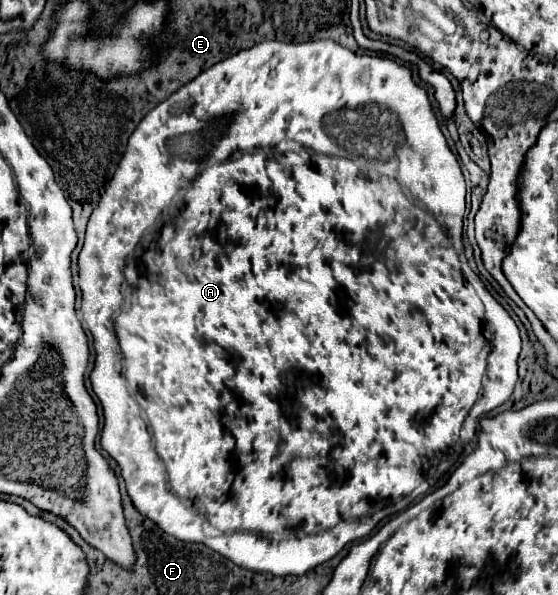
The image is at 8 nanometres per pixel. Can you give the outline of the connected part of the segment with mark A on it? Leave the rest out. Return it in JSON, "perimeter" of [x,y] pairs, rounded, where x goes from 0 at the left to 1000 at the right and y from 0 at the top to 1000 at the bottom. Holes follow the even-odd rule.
{"perimeter":[[[573,66],[573,69],[548,69],[548,72],[502,72],[502,69],[473,69],[473,72],[466,72],[466,76],[455,76],[455,79],[452,79],[452,82],[437,82],[437,86],[430,86],[430,89],[423,89],[423,92],[416,92],[416,96],[409,96],[409,99],[401,99],[401,103],[394,103],[394,106],[387,106],[387,109],[380,109],[380,116],[369,116],[369,119],[366,119],[366,123],[358,123],[358,126],[355,126],[355,129],[351,129],[351,133],[344,133],[344,136],[341,136],[341,139],[337,139],[337,143],[330,143],[330,146],[323,146],[323,150],[319,150],[319,153],[315,153],[315,156],[312,156],[312,160],[308,160],[308,163],[301,163],[301,166],[297,166],[297,170],[290,170],[290,173],[287,173],[287,176],[283,176],[283,180],[280,180],[280,183],[272,183],[272,187],[269,187],[269,190],[265,190],[265,197],[258,197],[258,203],[251,203],[251,210],[247,210],[247,213],[244,213],[244,217],[240,217],[240,224],[237,224],[237,230],[233,230],[233,237],[229,237],[229,247],[226,247],[226,257],[222,257],[222,264],[219,264],[219,267],[215,267],[215,277],[211,277],[211,284],[208,284],[208,291],[204,291],[204,297],[201,297],[201,304],[197,304],[197,311],[194,311],[194,314],[190,314],[190,321],[186,321],[186,328],[183,328],[183,334],[179,334],[179,341],[176,341],[176,345],[172,345],[172,351],[168,351],[168,355],[165,355],[165,365],[161,365],[161,371],[158,371],[158,385],[154,385],[154,405],[151,405],[151,415],[147,415],[147,422],[143,422],[143,429],[140,429],[140,449],[143,449],[143,489],[147,489],[147,509],[143,509],[143,526],[147,526],[147,539],[154,539],[154,550],[158,550],[158,556],[161,556],[161,560],[165,560],[165,570],[168,570],[168,590],[172,590],[172,607],[168,607],[168,620],[165,620],[165,627],[161,627],[161,644],[165,644],[165,654],[168,654],[168,661],[172,661],[172,667],[176,667],[176,671],[179,671],[179,677],[183,677],[183,687],[186,687],[186,721],[183,721],[183,738],[179,738],[179,748],[183,748],[183,755],[186,755],[186,758],[194,758],[194,761],[197,761],[197,765],[201,765],[201,768],[204,768],[204,771],[208,771],[208,778],[211,778],[211,782],[215,782],[215,792],[219,792],[219,802],[222,802],[222,808],[226,808],[226,825],[229,825],[229,832],[233,832],[233,839],[237,839],[237,845],[240,845],[240,852],[244,852],[244,855],[247,855],[247,859],[251,859],[251,862],[254,862],[254,866],[258,866],[258,869],[265,869],[265,872],[272,872],[272,876],[276,876],[276,879],[280,879],[280,882],[283,882],[283,886],[287,886],[287,889],[290,889],[290,892],[297,892],[297,896],[305,896],[305,899],[308,899],[308,903],[315,903],[315,906],[333,906],[333,909],[337,909],[337,913],[366,913],[366,916],[373,916],[373,919],[376,919],[376,923],[384,923],[384,926],[391,926],[391,929],[398,929],[398,933],[401,933],[401,936],[405,936],[405,939],[412,939],[412,943],[416,943],[416,946],[423,946],[423,950],[427,950],[427,953],[437,953],[437,956],[448,956],[448,960],[462,960],[462,963],[487,963],[487,966],[498,966],[498,970],[509,970],[509,966],[545,966],[545,963],[548,963],[548,960],[552,960],[552,956],[563,956],[563,953],[566,953],[566,950],[573,950],[573,946],[581,946],[581,943],[588,943],[588,939],[595,939],[595,936],[599,936],[599,933],[602,933],[602,929],[609,929],[609,926],[613,926],[613,919],[616,919],[616,916],[620,916],[620,913],[631,913],[631,909],[638,909],[638,906],[649,906],[649,903],[656,903],[656,899],[659,899],[659,896],[663,896],[663,892],[667,892],[667,889],[670,889],[670,886],[674,886],[674,882],[677,882],[677,879],[681,879],[681,876],[674,876],[674,869],[670,869],[670,866],[677,866],[677,862],[674,862],[674,859],[677,859],[677,855],[685,855],[685,852],[692,852],[692,849],[703,849],[703,845],[710,845],[710,842],[713,842],[713,839],[720,839],[720,835],[724,835],[724,839],[720,839],[720,842],[713,842],[713,845],[710,845],[710,862],[717,862],[717,859],[724,859],[724,855],[728,855],[728,852],[735,852],[735,849],[738,849],[738,845],[742,845],[742,842],[746,842],[746,839],[749,839],[749,835],[753,835],[753,832],[760,832],[760,829],[763,829],[763,825],[767,825],[767,822],[774,822],[774,818],[781,818],[781,812],[785,812],[785,808],[789,808],[789,805],[792,805],[792,802],[796,802],[796,798],[799,798],[799,795],[803,795],[803,792],[806,792],[806,785],[812,785],[812,782],[814,782],[814,780],[815,780],[815,778],[817,778],[817,776],[819,776],[819,773],[821,773],[821,771],[823,771],[823,768],[824,768],[824,765],[826,765],[826,763],[821,763],[821,761],[828,761],[828,760],[830,760],[830,756],[832,756],[832,750],[830,750],[830,748],[833,748],[833,746],[837,746],[837,745],[841,745],[841,743],[842,743],[842,741],[846,741],[846,739],[848,739],[848,738],[849,738],[849,736],[851,736],[851,734],[853,734],[853,728],[855,728],[855,721],[857,721],[857,714],[858,714],[858,709],[857,709],[857,708],[858,708],[858,706],[860,706],[860,703],[862,703],[862,701],[866,701],[866,699],[867,699],[867,694],[878,694],[878,691],[882,691],[882,687],[889,687],[889,684],[892,684],[892,681],[900,681],[900,677],[907,677],[907,674],[910,674],[910,671],[914,671],[914,664],[918,664],[918,657],[921,657],[921,647],[925,647],[925,640],[928,640],[928,597],[932,597],[932,583],[935,583],[935,573],[932,573],[932,560],[928,560],[928,550],[925,550],[925,543],[921,543],[921,539],[918,539],[918,533],[914,533],[914,529],[910,529],[910,523],[907,523],[907,519],[903,519],[903,516],[900,516],[900,513],[896,513],[896,509],[892,509],[892,506],[889,506],[889,503],[885,503],[885,499],[882,499],[882,496],[878,496],[878,492],[875,492],[875,489],[871,489],[871,482],[867,482],[867,479],[864,479],[864,472],[860,472],[860,469],[858,469],[858,466],[857,466],[857,464],[855,464],[855,462],[853,462],[853,461],[851,461],[851,459],[849,459],[849,457],[848,457],[848,455],[846,455],[846,454],[844,454],[844,450],[842,450],[842,449],[841,449],[841,444],[839,444],[839,439],[837,439],[837,435],[835,435],[835,432],[833,432],[833,425],[832,425],[832,410],[830,410],[830,398],[832,398],[832,387],[830,387],[830,368],[832,368],[832,361],[833,361],[833,355],[835,355],[835,338],[833,338],[833,331],[835,331],[835,308],[833,308],[833,301],[832,301],[832,296],[830,296],[830,291],[828,291],[828,287],[826,287],[826,282],[824,282],[824,279],[823,279],[823,277],[824,277],[824,274],[823,274],[823,272],[821,272],[821,267],[819,267],[819,262],[815,262],[815,261],[814,261],[814,257],[810,257],[810,254],[806,254],[806,250],[803,250],[803,240],[799,240],[799,230],[796,230],[796,227],[792,227],[792,220],[789,220],[789,210],[785,210],[785,200],[781,200],[781,193],[778,193],[778,187],[774,187],[774,176],[771,176],[771,170],[767,170],[767,160],[763,160],[763,153],[760,153],[760,150],[756,150],[756,146],[749,146],[749,143],[746,143],[746,139],[742,139],[742,136],[738,136],[738,123],[735,123],[735,116],[733,116],[733,114],[731,114],[731,113],[728,113],[728,111],[724,111],[724,109],[719,109],[719,108],[715,108],[715,106],[710,106],[710,103],[703,103],[703,99],[688,99],[688,96],[670,96],[670,92],[638,92],[638,89],[631,89],[631,86],[627,86],[627,82],[620,82],[620,79],[613,79],[613,76],[606,76],[606,72],[599,72],[599,69],[591,69],[591,66]],[[473,210],[487,210],[487,220],[477,220],[477,224],[473,224]],[[509,234],[523,234],[523,237],[534,237],[534,240],[538,240],[538,244],[541,244],[541,247],[556,247],[556,250],[541,250],[541,254],[513,254],[513,257],[505,257],[505,254],[495,254],[495,250],[470,250],[470,247],[491,247],[491,244],[498,244],[498,240],[502,240],[502,237],[509,237]],[[294,358],[305,358],[305,363],[308,363],[308,365],[315,365],[315,363],[314,363],[314,361],[319,361],[319,365],[315,365],[315,368],[312,368],[312,371],[308,371],[308,375],[297,375],[297,378],[290,378],[290,382],[283,382],[283,371],[287,371],[287,365],[290,365],[290,361],[294,361]],[[280,382],[283,382],[283,392],[276,392],[276,398],[280,398],[280,405],[276,405],[276,418],[272,418],[272,429],[269,429],[269,432],[272,432],[272,435],[269,435],[269,439],[265,439],[265,445],[258,445],[258,452],[251,452],[251,459],[229,459],[229,445],[233,445],[233,442],[237,442],[237,439],[240,439],[240,429],[244,429],[244,427],[242,427],[242,425],[244,425],[244,422],[246,422],[246,420],[247,420],[247,418],[249,418],[249,417],[247,417],[247,415],[246,415],[246,412],[247,412],[247,410],[249,410],[249,408],[251,408],[251,398],[254,398],[254,397],[256,397],[256,393],[260,393],[260,392],[265,392],[265,388],[269,388],[269,385],[280,385]]]}

